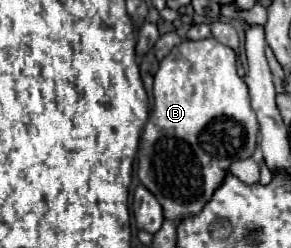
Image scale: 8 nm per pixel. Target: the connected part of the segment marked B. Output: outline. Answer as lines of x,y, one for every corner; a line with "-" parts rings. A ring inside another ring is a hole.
207,38
207,40
183,40
179,46
175,46
159,64
159,70
155,74
155,86
153,86
153,110
149,114
149,120
145,124
145,130
141,134
141,148
139,148
139,158
137,158
137,176
141,180
141,184
159,200
159,204
163,206
163,214
167,220
175,220
175,218
185,218
185,216
193,216
197,212
201,212
201,208
205,206
205,202
209,202
209,198
213,196
215,188
223,182
223,178
229,174
229,166
231,160
243,160
253,156
255,148
257,148
257,132
259,132
259,124
255,118
255,112
251,108
251,100
249,100
249,88
243,82
243,78
237,74
235,68
235,52
229,46
223,46
221,42
217,42
215,38

